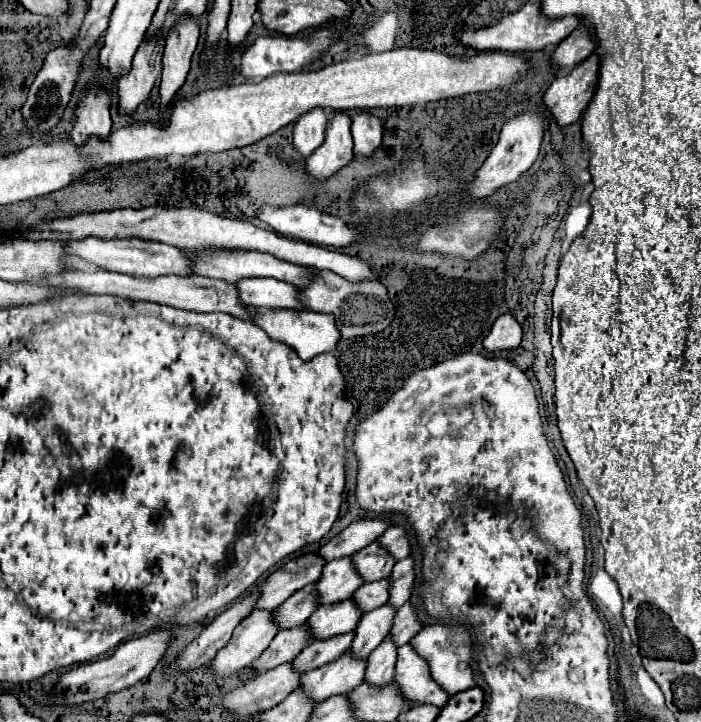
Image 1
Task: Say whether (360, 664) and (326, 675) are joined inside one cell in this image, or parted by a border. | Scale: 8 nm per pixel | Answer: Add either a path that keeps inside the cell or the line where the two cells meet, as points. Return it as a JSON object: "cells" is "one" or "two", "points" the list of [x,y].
{"cells":"one","points":[[330,676]]}

